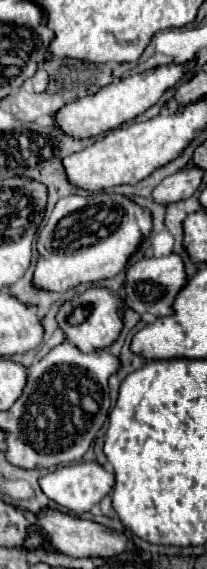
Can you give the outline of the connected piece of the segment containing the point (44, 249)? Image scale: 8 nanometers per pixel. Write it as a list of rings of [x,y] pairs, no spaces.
[[[73,194],[61,198],[37,232],[39,260],[33,288],[67,292],[79,284],[93,284],[117,276],[129,256],[151,232],[151,214],[121,194]]]

